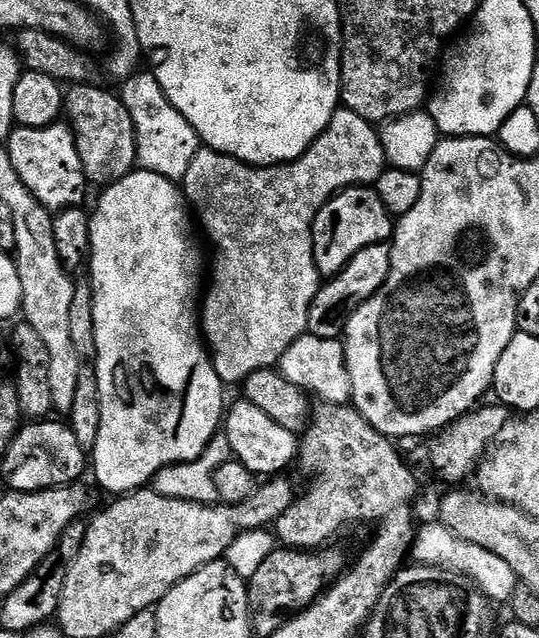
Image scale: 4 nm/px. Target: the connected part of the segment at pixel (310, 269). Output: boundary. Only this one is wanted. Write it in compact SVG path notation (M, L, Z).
M339 107L335 111L335 115L331 115L331 123L327 123L323 135L319 135L319 139L315 139L315 143L311 143L309 150L299 159L289 161L286 165L248 165L245 161L240 161L231 155L220 153L208 147L202 147L197 150L195 159L191 159L191 167L187 167L187 175L183 182L183 192L186 202L191 206L196 220L199 222L200 228L201 225L205 228L205 233L209 236L210 243L213 244L211 276L207 281L207 292L203 297L203 308L200 310L199 320L203 330L203 340L208 348L209 356L213 359L215 375L219 375L222 386L240 386L255 371L274 368L280 362L281 356L287 351L287 347L291 347L291 343L295 343L295 339L306 336L309 328L311 303L315 299L318 289L323 284L323 278L317 271L315 255L313 254L313 224L315 219L319 215L321 208L337 193L340 193L341 190L372 186L386 168L387 162L385 160L385 152L381 146L381 134L375 128L374 122L363 119L359 115L355 115L355 111L344 107Z

